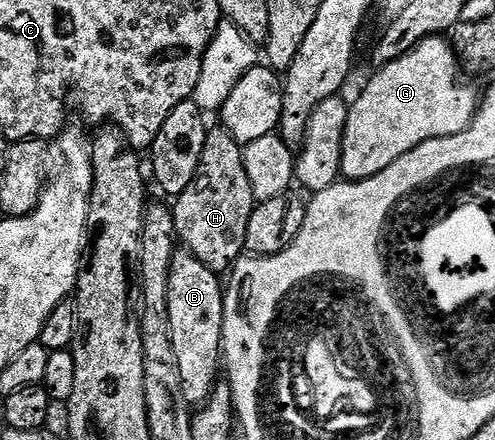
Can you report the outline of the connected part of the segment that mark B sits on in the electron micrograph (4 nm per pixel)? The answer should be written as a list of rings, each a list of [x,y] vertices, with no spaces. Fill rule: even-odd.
[[[174,251],[167,314],[171,314],[171,346],[175,346],[175,359],[179,361],[179,386],[183,386],[183,398],[191,406],[204,404],[219,382],[219,369],[223,364],[223,310],[227,299],[226,293],[221,293],[221,280],[218,273],[203,266],[190,252]]]

